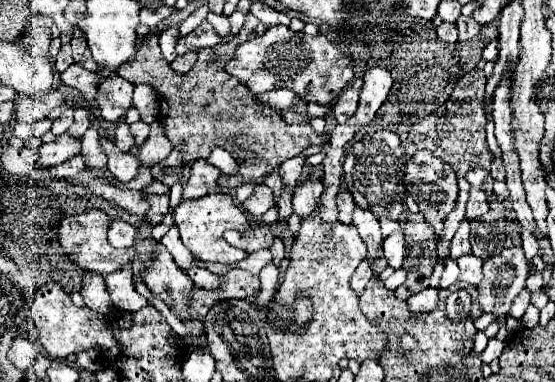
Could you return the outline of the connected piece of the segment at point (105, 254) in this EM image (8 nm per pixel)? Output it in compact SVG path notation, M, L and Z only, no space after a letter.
M86 210L82 214L74 214L74 216L66 216L60 222L60 246L66 252L66 256L84 272L100 272L100 276L108 276L112 272L118 272L124 266L134 264L134 256L136 252L132 248L112 248L112 244L108 244L106 232L108 232L108 224L112 224L112 216L106 214L104 210Z

